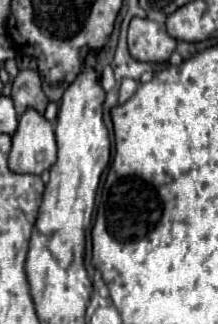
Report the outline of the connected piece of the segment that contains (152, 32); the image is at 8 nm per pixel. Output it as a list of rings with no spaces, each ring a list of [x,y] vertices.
[[[134,17],[128,27],[128,49],[136,61],[164,63],[176,49],[176,39],[168,35],[164,23]]]

